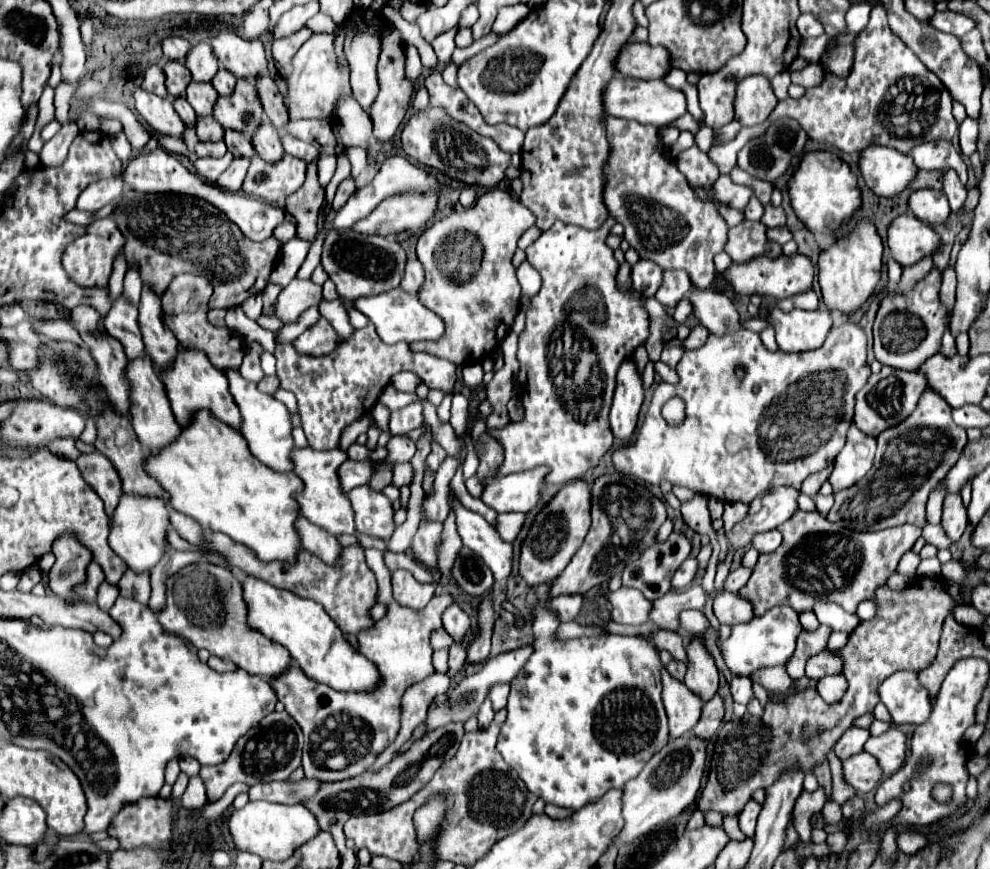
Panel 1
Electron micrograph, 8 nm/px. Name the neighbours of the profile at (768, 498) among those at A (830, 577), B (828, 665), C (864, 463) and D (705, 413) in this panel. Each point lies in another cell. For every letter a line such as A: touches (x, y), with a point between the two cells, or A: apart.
A: touches (788, 518)
B: apart
C: apart
D: touches (773, 487)

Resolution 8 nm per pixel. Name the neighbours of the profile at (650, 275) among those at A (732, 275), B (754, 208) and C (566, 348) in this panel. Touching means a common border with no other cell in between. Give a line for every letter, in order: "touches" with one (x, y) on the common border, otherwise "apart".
A: apart
B: apart
C: touches (637, 292)

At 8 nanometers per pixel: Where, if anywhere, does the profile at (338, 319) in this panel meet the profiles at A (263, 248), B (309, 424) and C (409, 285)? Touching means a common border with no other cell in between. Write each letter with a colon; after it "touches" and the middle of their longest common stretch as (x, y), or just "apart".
A: apart
B: touches (350, 336)
C: apart

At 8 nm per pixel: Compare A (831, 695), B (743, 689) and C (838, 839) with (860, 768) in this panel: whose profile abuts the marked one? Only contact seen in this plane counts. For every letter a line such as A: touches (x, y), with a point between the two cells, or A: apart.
A: apart
B: apart
C: apart

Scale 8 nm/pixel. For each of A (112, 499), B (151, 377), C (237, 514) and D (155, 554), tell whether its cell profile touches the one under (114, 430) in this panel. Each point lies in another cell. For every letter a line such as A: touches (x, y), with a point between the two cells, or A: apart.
A: touches (115, 468)
B: touches (137, 437)
C: touches (155, 478)
D: touches (145, 496)

